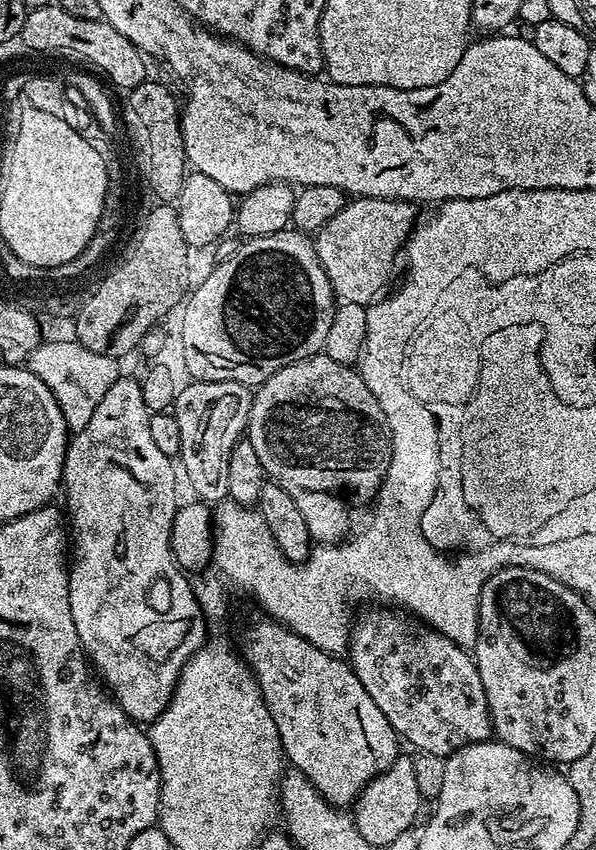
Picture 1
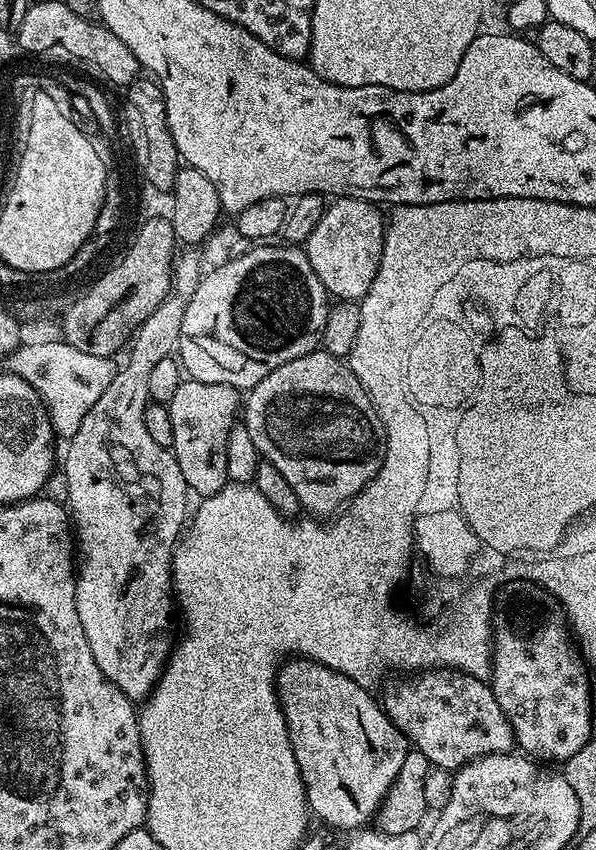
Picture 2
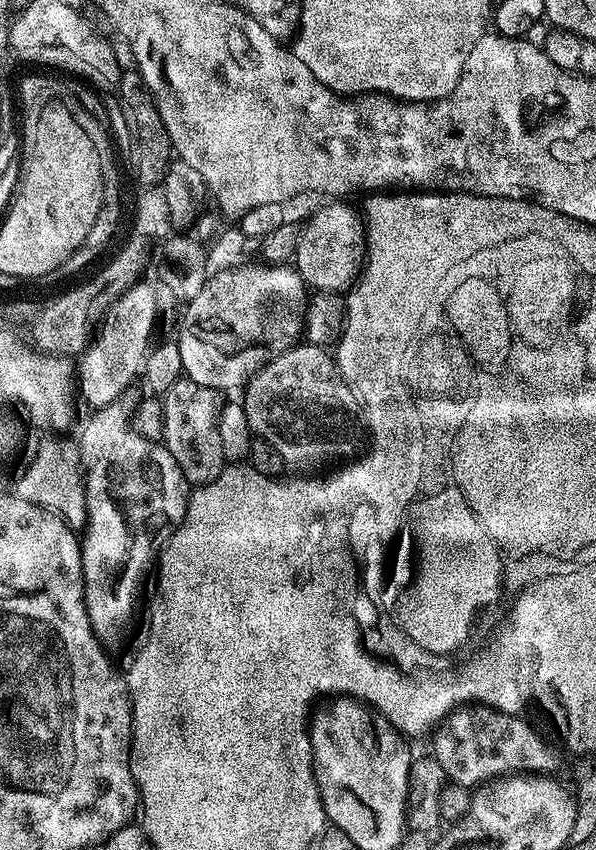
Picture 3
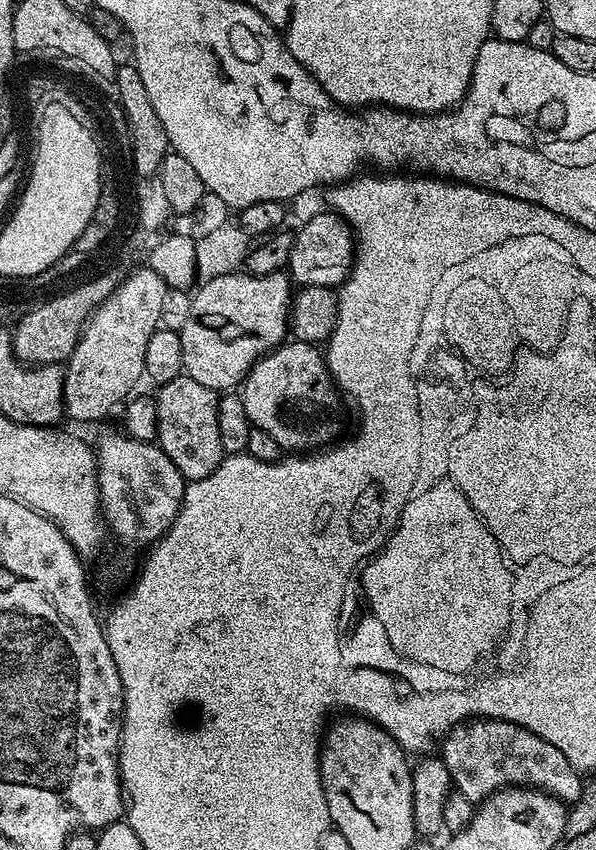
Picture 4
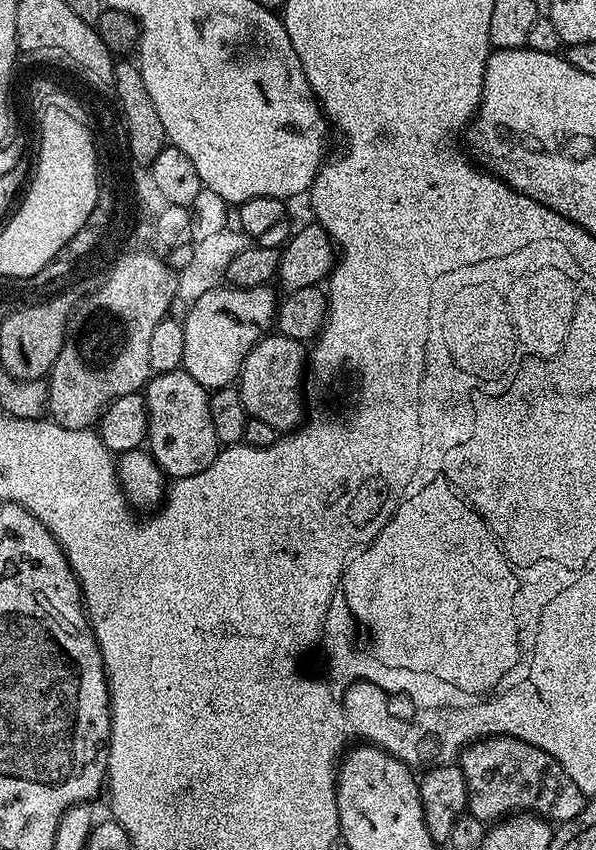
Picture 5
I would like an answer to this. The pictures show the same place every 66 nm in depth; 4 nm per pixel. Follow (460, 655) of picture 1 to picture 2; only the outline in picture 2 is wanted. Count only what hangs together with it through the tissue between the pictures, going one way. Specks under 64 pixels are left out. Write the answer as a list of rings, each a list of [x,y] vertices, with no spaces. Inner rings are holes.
[[[450,668],[409,676],[409,680],[389,686],[388,693],[382,696],[382,707],[396,729],[408,737],[409,745],[426,754],[432,768],[455,770],[483,756],[513,751],[516,735],[494,698],[491,683]]]

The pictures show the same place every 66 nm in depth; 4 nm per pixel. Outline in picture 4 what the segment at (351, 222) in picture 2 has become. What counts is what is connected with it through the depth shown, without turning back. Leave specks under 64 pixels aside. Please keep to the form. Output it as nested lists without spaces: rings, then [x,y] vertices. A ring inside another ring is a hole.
[[[332,210],[323,211],[314,213],[300,229],[295,229],[292,238],[286,272],[297,285],[306,288],[310,286],[336,288],[352,273],[354,233],[344,217],[337,216]]]

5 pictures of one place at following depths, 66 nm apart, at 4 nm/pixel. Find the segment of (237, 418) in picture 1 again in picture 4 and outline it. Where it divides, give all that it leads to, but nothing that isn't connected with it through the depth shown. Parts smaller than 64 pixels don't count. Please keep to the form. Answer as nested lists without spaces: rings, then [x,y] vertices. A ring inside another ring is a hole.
[[[182,374],[159,385],[155,397],[158,406],[158,443],[166,458],[178,466],[185,481],[214,474],[226,455],[222,438],[218,434],[220,401],[217,389],[202,386],[202,382],[194,382],[194,378]]]

